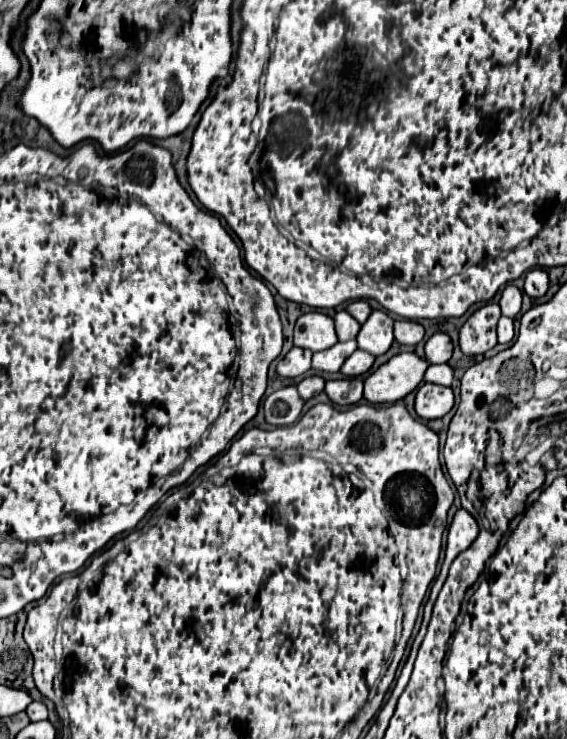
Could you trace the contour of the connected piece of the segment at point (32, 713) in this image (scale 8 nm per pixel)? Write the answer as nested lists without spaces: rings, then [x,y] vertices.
[[[31,702],[25,712],[31,718],[31,722],[37,722],[37,720],[45,720],[47,718],[47,706],[43,702]]]

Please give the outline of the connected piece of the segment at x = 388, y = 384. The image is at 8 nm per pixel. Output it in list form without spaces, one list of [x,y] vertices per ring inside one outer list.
[[[397,354],[365,378],[363,398],[371,404],[397,402],[421,384],[427,366],[429,362],[415,354]]]

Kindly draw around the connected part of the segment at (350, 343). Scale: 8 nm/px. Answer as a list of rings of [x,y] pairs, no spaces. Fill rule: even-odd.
[[[347,340],[347,342],[337,342],[335,346],[323,350],[323,352],[315,352],[311,366],[315,370],[321,372],[339,372],[341,364],[357,350],[357,342],[355,340]]]

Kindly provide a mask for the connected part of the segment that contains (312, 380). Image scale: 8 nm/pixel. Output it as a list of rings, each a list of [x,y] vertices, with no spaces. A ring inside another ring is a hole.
[[[309,376],[297,384],[297,390],[303,400],[309,400],[311,396],[323,392],[323,386],[325,386],[325,380],[321,376]]]

